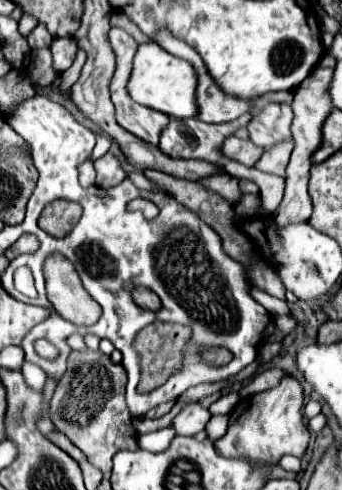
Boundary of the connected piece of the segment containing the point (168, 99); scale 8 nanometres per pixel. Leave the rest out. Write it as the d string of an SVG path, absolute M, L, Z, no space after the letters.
M156 42L138 46L132 78L128 82L128 92L130 92L132 100L136 100L138 104L144 104L148 108L154 108L158 112L164 112L172 118L178 118L178 120L196 118L196 114L198 114L196 86L198 86L196 72L186 60L168 54Z

